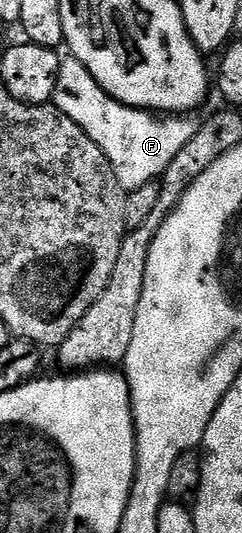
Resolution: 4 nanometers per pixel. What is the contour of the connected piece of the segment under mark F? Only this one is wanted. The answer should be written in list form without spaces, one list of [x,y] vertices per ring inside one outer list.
[[[70,56],[62,59],[53,104],[103,150],[105,157],[112,162],[120,184],[128,192],[158,181],[179,151],[198,133],[201,125],[189,114],[159,117],[146,109],[119,103],[106,94],[78,59]]]

